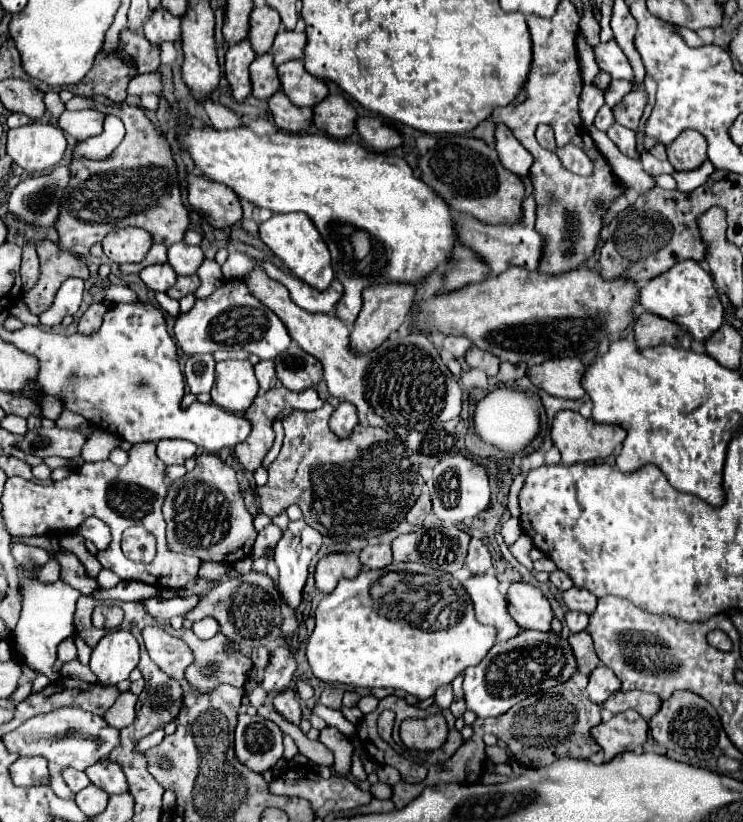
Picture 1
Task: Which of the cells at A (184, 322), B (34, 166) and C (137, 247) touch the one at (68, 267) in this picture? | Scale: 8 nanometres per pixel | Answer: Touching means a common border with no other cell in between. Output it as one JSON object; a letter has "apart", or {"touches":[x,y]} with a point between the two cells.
{"A":"apart","B":"apart","C":"apart"}

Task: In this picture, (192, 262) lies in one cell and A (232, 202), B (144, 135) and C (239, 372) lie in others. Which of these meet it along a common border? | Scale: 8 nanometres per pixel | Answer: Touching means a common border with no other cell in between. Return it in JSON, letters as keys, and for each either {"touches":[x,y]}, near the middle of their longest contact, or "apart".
{"A":"apart","B":{"touches":[175,243]},"C":"apart"}

